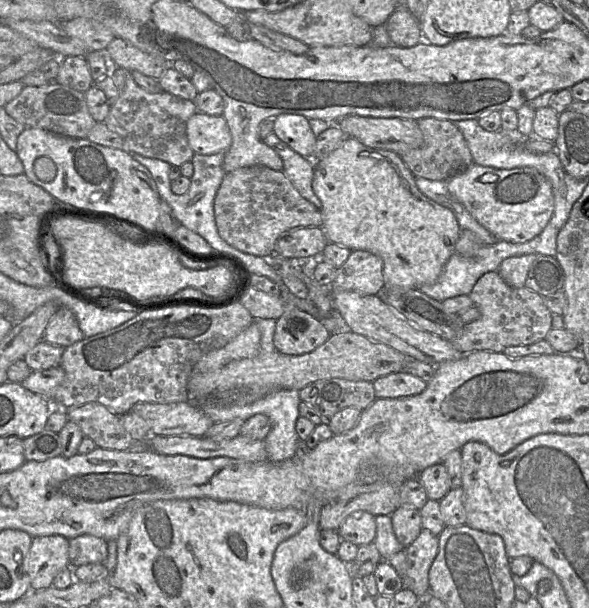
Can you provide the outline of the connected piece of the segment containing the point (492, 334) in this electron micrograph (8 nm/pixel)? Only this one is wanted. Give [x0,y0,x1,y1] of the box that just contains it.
[450,271,552,355]

